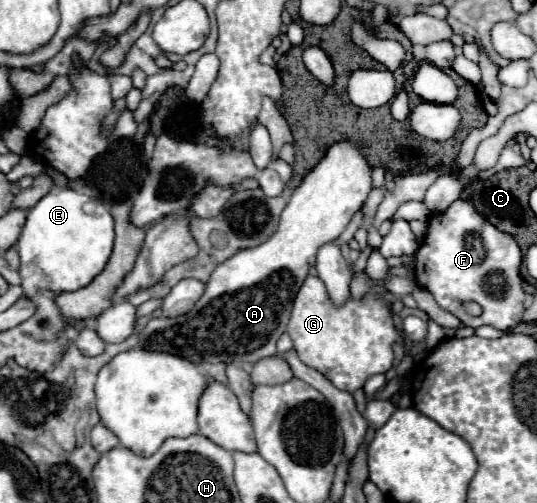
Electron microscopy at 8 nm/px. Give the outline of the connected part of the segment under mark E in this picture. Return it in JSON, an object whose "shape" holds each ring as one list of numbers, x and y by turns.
{"shape":[[59,188,55,192,49,192,47,196,43,196,29,212,27,212,27,222,23,226,23,232,19,236,17,242,17,252,21,258,21,268,19,268,19,276,25,282,33,282,39,290,51,290,55,294,61,292,75,292,83,286,87,286,107,264,111,250,113,250,113,216,109,214,109,210,89,198,87,194,73,190,73,188]]}

